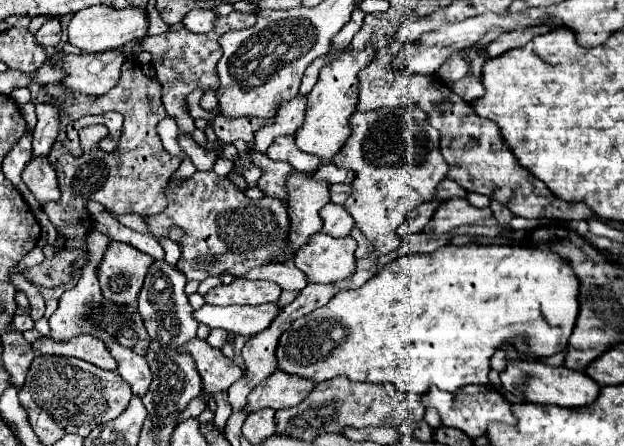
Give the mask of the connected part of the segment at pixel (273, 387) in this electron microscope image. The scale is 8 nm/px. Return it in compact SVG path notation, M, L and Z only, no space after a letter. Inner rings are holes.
M276 371L264 383L254 387L254 391L250 391L244 413L250 415L266 407L272 409L294 407L300 401L304 401L314 387L316 385L306 379L298 379L294 375L286 375L284 371Z

